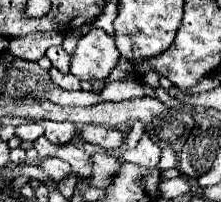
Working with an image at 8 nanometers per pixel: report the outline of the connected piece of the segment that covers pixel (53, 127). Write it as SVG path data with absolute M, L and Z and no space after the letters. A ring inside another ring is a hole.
M37 121L45 127L45 137L51 141L51 143L69 143L73 139L79 137L79 127L65 121L65 123L57 123L57 121Z

